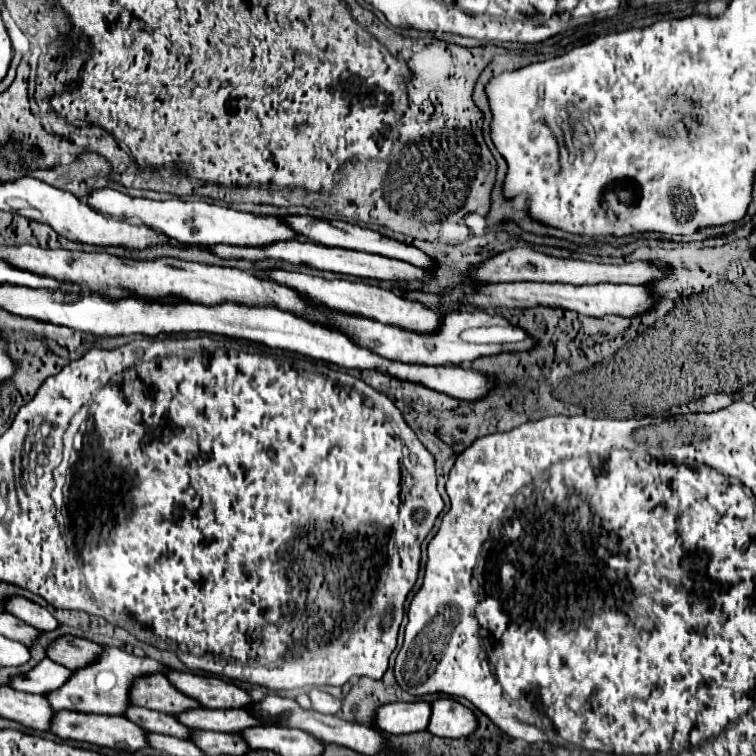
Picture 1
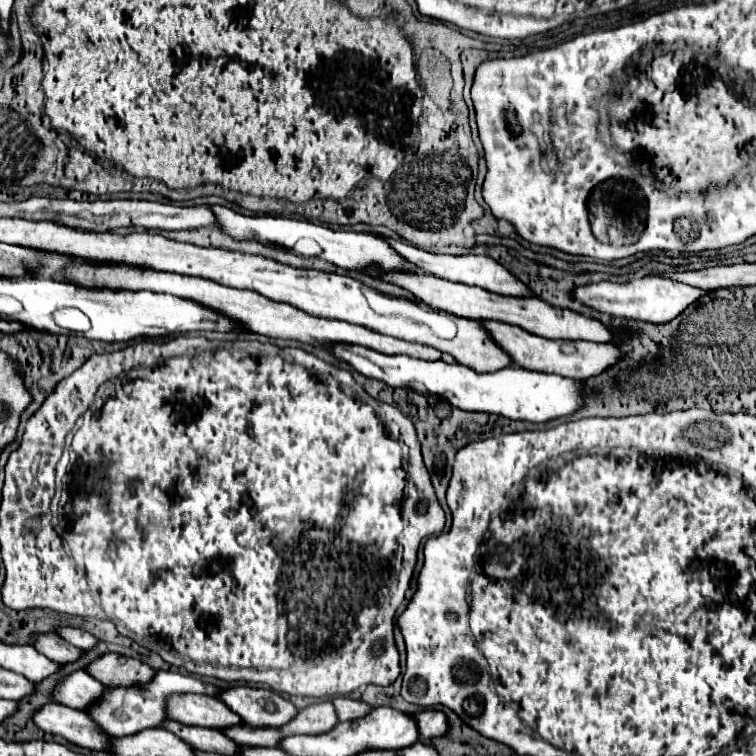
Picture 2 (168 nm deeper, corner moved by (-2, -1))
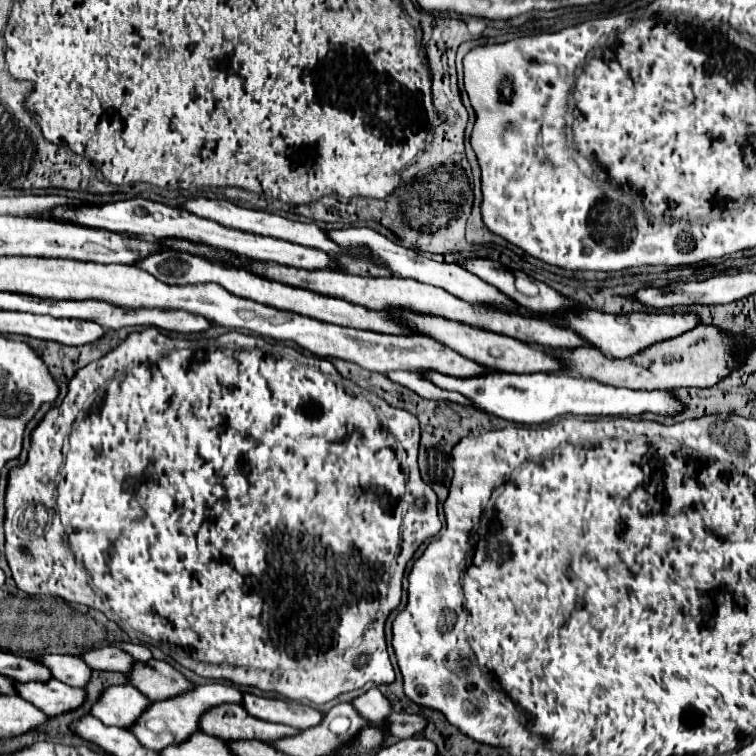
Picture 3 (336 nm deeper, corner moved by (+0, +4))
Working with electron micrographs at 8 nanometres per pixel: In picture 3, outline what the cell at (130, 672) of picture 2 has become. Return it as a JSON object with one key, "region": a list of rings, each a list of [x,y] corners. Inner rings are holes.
{"region":[[[151,659],[147,663],[135,661],[129,673],[125,673],[125,677],[129,685],[145,693],[151,701],[175,697],[175,693],[183,693],[191,689],[191,683],[177,669],[157,659]]]}

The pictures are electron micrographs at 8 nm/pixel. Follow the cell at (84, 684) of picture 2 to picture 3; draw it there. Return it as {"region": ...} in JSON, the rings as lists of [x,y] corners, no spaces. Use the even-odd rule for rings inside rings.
{"region":[[[111,685],[101,691],[91,707],[91,715],[105,725],[127,729],[135,723],[135,717],[147,709],[147,705],[151,705],[151,701],[131,685]]]}

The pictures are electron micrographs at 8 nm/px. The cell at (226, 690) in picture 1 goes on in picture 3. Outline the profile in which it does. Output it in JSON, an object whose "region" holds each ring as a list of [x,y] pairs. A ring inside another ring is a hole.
{"region":[[[243,693],[241,705],[253,717],[261,717],[263,721],[271,723],[283,723],[295,729],[307,729],[309,725],[317,725],[321,721],[321,713],[317,713],[317,709],[299,701]]]}

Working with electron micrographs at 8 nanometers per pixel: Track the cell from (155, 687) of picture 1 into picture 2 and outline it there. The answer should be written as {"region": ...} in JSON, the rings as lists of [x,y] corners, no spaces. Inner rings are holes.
{"region":[[[177,694],[169,698],[169,716],[185,726],[201,726],[211,730],[225,730],[243,720],[229,710],[219,698],[203,694]]]}

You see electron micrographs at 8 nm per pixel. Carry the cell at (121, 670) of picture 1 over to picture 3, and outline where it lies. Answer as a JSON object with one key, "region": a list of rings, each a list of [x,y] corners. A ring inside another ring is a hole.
{"region":[[[205,683],[205,685],[193,685],[193,689],[183,691],[175,697],[163,699],[163,701],[153,701],[135,721],[135,725],[131,725],[131,733],[139,739],[141,745],[145,745],[147,749],[159,751],[171,743],[179,743],[185,741],[191,733],[195,733],[199,729],[199,717],[203,715],[203,711],[221,705],[221,703],[241,703],[241,691],[231,687],[231,685],[223,685],[223,683]]]}

